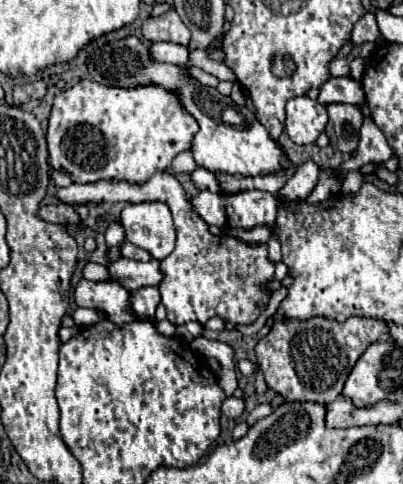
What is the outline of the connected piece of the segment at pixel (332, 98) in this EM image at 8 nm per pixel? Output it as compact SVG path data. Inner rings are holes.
M329 78L319 88L319 104L333 104L333 102L345 102L359 106L365 100L365 92L359 82L353 78Z

